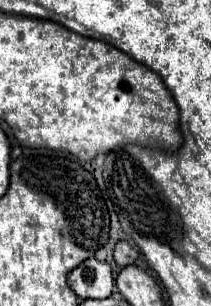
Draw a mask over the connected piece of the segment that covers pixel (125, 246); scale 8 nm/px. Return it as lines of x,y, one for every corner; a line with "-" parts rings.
125,240
117,242
117,246
115,246
115,262
117,262
121,268
133,264
133,262
137,260
137,256
139,256
139,252
137,252
135,246
131,246
131,244
125,242

